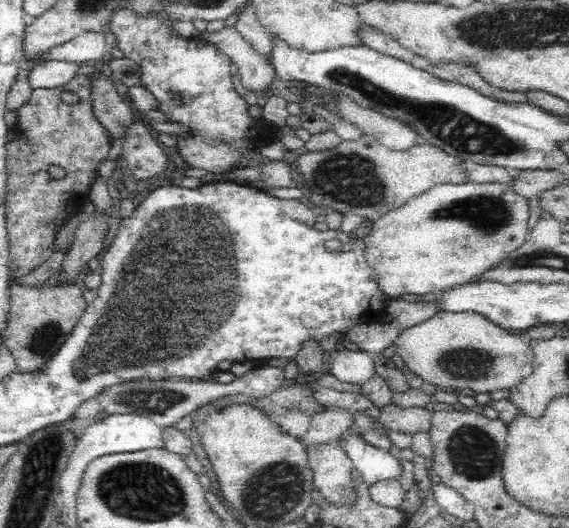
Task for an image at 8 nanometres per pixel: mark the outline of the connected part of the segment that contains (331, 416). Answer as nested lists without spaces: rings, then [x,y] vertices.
[[[329,406],[322,412],[313,414],[307,433],[299,440],[303,447],[327,444],[339,440],[351,423],[353,423],[352,411],[345,408]]]

